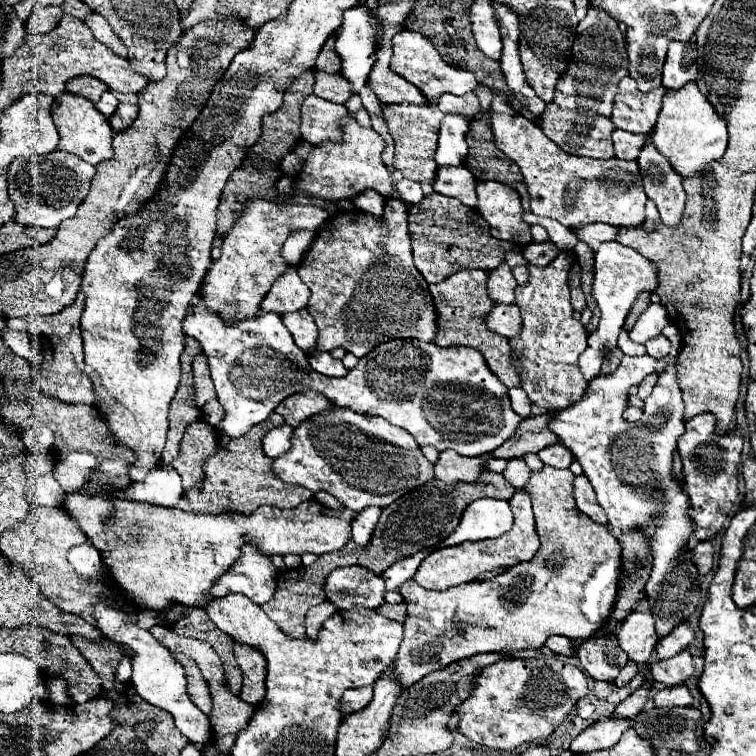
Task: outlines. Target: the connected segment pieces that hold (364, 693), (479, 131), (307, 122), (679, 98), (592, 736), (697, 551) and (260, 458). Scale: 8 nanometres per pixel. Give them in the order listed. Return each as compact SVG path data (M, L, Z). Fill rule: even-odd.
M367 685L367 687L361 687L361 689L349 689L343 693L341 697L341 705L343 705L343 713L349 715L349 713L355 713L359 709L363 709L373 697L373 687Z
M485 111L481 119L471 121L469 153L465 157L465 165L477 181L491 179L517 189L517 183L523 183L523 175L519 173L519 167L497 149L489 121L491 111Z
M307 95L301 107L301 139L311 145L321 145L323 141L341 141L341 119L353 117L345 105L319 99L317 95Z
M691 81L677 91L667 91L651 141L681 177L695 177L695 173L723 157L727 147L727 125Z
M613 715L599 717L573 739L571 751L589 753L589 751L597 751L597 749L607 749L621 739L623 731L633 729L633 727L635 727L635 719L619 719Z
M699 541L693 549L693 561L699 569L699 575L707 575L713 569L713 543L711 541Z
M271 413L267 421L255 425L249 433L245 433L239 439L225 439L221 437L217 443L217 455L209 457L205 463L205 483L203 487L193 487L183 493L179 501L181 511L203 511L203 513L219 513L223 509L237 509L241 513L253 513L261 505L277 505L279 509L293 509L295 505L301 505L303 501L313 499L309 489L297 487L297 485L287 485L285 481L279 481L275 473L271 473L271 461L263 453L261 437L267 435L273 427L285 425L283 417L277 413Z

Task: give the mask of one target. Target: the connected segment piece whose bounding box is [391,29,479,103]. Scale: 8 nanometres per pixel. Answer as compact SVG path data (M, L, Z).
M403 29L401 33L397 33L397 35L391 39L391 45L393 45L393 59L391 59L391 69L393 69L393 73L401 75L403 79L407 79L407 81L413 83L415 87L419 87L419 89L427 95L427 99L429 99L431 103L435 103L443 93L465 95L465 93L473 91L473 89L479 85L473 73L449 67L449 65L441 59L439 51L431 45L431 41L429 41L427 37L423 37L421 33Z

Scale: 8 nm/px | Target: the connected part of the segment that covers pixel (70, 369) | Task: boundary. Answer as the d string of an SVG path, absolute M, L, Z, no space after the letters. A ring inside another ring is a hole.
M79 291L77 299L63 311L47 317L37 317L35 323L41 327L41 365L33 375L35 389L49 393L65 403L95 403L95 393L89 377L83 373L83 345L79 317L83 313L85 293Z

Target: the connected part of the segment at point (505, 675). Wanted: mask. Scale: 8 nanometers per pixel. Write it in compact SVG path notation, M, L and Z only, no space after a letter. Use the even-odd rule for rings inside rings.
M499 659L475 677L469 697L455 707L459 731L471 741L497 751L515 751L521 745L541 745L567 719L573 705L585 697L587 691L587 675L577 665L563 661L563 669L547 669L547 665L533 659Z

